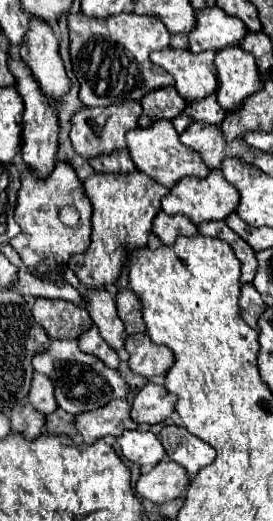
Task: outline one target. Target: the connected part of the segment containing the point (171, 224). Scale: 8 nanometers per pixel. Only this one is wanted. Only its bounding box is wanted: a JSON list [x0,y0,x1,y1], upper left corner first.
[152,212,198,246]

